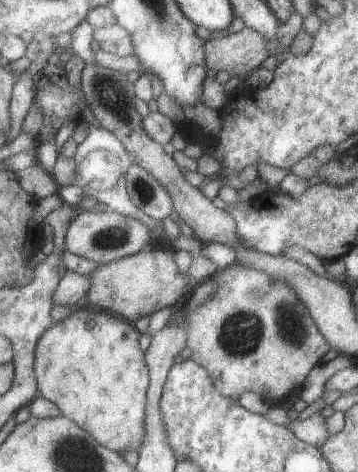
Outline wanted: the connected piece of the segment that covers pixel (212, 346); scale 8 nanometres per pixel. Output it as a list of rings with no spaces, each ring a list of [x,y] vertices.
[[[238,263],[219,270],[213,279],[216,290],[212,296],[186,317],[186,348],[192,351],[191,359],[205,369],[219,394],[236,402],[238,395],[245,390],[257,393],[268,405],[283,401],[285,394],[297,393],[309,370],[321,363],[321,357],[329,351],[330,345],[293,288],[281,278],[270,278],[264,271]]]

